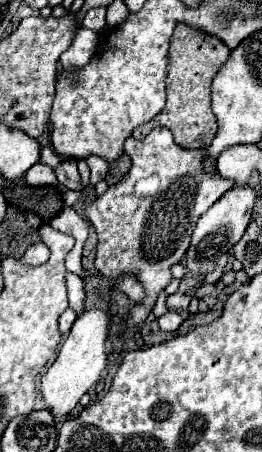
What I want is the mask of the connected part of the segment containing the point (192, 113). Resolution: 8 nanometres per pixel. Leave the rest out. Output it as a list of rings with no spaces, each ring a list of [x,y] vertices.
[[[180,24],[170,38],[168,52],[168,72],[166,72],[166,106],[164,110],[148,124],[142,124],[132,134],[136,140],[144,140],[150,130],[164,126],[172,132],[174,140],[182,148],[206,148],[216,136],[216,116],[210,110],[210,84],[220,66],[228,60],[230,50],[214,36],[202,34],[190,26]]]

